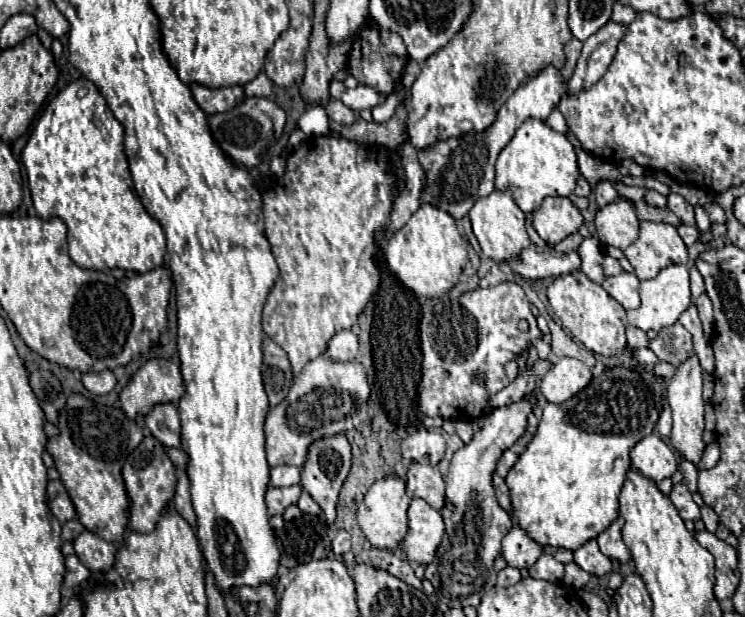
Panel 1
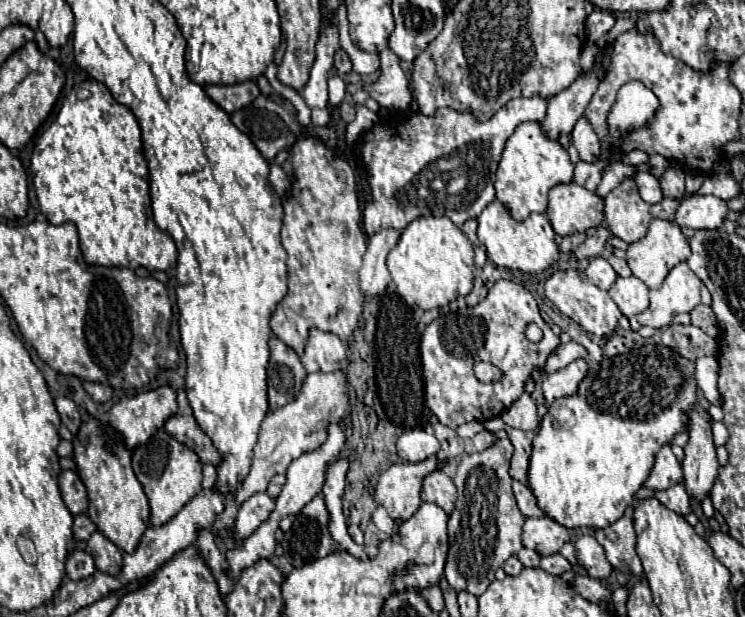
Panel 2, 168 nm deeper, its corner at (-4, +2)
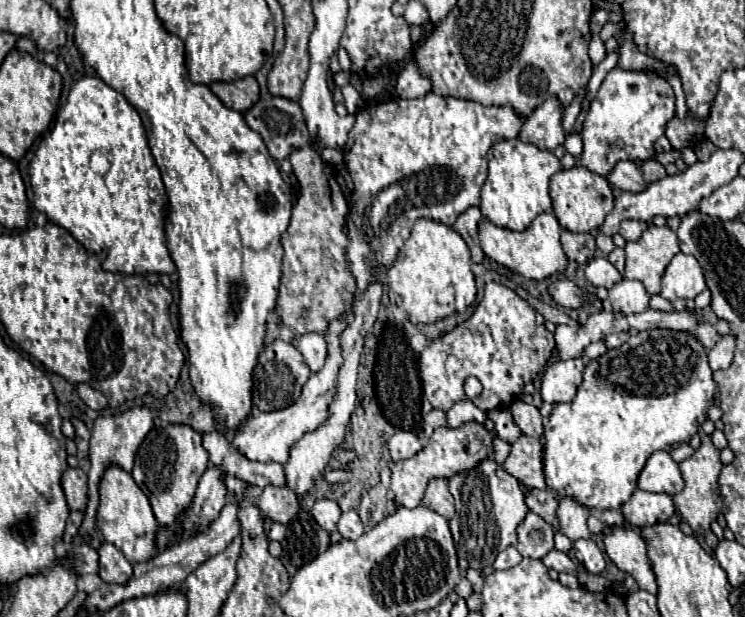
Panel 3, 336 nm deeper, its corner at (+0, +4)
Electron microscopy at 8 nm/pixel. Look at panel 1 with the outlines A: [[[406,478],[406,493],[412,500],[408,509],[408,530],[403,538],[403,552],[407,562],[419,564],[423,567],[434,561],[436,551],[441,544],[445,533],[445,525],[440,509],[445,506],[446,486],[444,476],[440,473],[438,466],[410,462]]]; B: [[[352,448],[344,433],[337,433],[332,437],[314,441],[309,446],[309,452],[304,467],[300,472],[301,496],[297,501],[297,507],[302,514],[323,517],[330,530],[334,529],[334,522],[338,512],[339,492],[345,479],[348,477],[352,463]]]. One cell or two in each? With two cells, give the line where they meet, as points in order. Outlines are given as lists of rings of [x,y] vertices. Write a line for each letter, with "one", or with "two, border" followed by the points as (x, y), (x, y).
A: two, border (412, 500), (415, 497), (422, 498), (439, 511)
B: two, border (302, 489), (318, 505), (322, 514)

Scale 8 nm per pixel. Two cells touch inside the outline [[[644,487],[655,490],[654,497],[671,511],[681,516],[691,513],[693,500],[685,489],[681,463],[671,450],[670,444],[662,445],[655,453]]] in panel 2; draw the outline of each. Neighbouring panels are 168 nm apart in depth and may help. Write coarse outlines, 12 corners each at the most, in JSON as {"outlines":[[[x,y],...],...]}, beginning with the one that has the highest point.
{"outlines":[[[670,444],[662,445],[644,487],[669,489],[684,482]],[[684,482],[655,493],[665,507],[689,515],[692,497]]]}

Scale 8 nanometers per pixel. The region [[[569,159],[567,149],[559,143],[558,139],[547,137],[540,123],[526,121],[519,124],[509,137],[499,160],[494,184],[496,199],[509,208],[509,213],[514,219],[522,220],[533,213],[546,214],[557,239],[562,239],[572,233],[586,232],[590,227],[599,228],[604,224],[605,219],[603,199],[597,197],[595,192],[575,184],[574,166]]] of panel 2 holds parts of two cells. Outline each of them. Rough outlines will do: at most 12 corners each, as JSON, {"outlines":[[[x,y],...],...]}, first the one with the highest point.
{"outlines":[[[537,121],[516,127],[495,178],[514,219],[546,214],[571,183],[567,149]],[[575,181],[548,192],[557,239],[599,228],[603,199]]]}

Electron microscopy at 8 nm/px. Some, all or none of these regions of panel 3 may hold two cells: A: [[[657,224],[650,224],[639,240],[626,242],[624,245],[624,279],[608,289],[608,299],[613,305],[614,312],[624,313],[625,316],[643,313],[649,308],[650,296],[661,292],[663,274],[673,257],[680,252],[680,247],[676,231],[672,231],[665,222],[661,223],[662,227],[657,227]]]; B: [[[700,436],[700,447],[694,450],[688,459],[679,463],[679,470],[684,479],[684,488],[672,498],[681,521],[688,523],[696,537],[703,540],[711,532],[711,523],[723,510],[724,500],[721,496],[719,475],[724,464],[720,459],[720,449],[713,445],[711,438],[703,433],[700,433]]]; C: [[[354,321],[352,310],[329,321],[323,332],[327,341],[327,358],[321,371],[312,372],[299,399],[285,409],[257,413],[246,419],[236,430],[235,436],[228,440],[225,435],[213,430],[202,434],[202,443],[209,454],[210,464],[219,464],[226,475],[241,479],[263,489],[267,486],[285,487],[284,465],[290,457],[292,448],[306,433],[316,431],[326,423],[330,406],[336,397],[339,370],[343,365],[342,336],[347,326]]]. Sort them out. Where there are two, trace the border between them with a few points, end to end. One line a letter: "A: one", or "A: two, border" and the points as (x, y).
A: two, border (624, 278), (638, 280), (650, 295)
B: one
C: two, border (228, 440), (227, 443), (234, 450), (249, 460), (274, 461), (283, 465)

